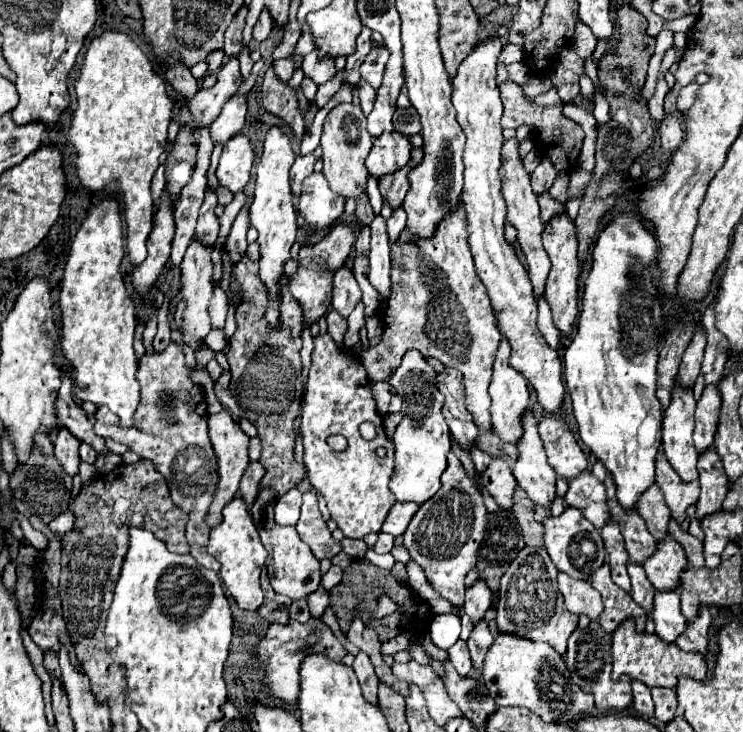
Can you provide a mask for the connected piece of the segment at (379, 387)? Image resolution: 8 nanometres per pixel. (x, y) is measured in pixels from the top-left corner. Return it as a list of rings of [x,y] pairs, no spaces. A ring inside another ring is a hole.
[[[373,382],[373,396],[377,400],[379,414],[385,416],[389,406],[389,382]]]

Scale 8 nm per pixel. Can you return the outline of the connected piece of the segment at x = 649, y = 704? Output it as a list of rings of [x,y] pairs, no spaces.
[[[631,680],[631,686],[633,686],[633,708],[639,714],[653,716],[653,700],[651,700],[649,688],[645,688],[645,684],[641,684],[637,680]]]

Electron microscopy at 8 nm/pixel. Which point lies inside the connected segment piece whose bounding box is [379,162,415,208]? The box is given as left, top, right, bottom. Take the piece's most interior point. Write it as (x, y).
(394, 187)

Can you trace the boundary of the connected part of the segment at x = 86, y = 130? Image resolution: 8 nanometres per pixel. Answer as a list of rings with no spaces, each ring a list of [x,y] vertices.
[[[107,30],[89,42],[83,58],[83,68],[75,80],[77,108],[73,110],[69,142],[77,150],[77,174],[81,184],[93,192],[117,194],[125,206],[127,222],[127,256],[133,264],[139,264],[147,256],[147,236],[153,228],[153,196],[151,178],[159,166],[159,156],[165,152],[167,128],[171,124],[171,110],[175,100],[167,94],[167,84],[153,68],[147,54],[133,42],[133,38],[119,30]]]

